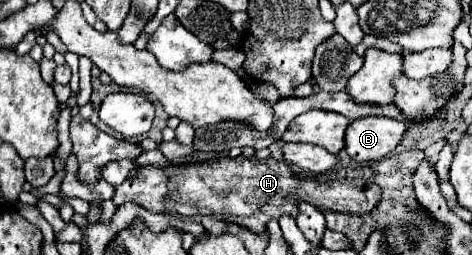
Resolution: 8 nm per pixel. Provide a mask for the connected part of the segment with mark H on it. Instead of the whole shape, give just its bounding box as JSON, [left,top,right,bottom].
[112,156,380,232]

